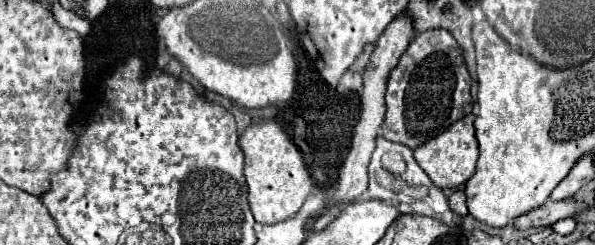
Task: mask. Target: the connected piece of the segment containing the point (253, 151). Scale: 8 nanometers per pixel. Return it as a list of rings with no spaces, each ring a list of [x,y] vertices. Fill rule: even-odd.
[[[274,120],[250,124],[238,138],[244,152],[244,178],[248,184],[248,202],[254,220],[260,224],[276,224],[296,214],[312,190],[312,178],[306,170],[302,154],[288,140],[288,134]]]

